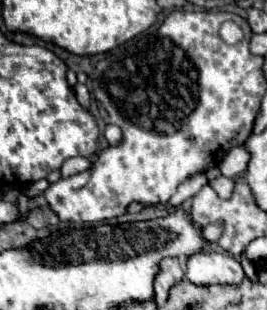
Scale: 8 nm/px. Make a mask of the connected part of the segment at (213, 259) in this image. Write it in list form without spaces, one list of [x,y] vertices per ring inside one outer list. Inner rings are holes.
[[[201,252],[187,258],[185,278],[197,286],[209,286],[209,284],[237,286],[245,278],[245,272],[241,264],[229,254]]]

